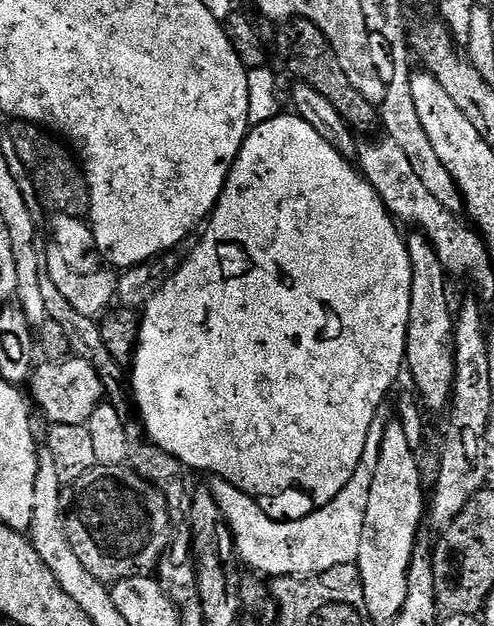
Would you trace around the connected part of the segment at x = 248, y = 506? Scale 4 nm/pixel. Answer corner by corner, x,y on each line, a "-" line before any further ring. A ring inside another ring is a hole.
359,468
353,472
357,480
350,478
347,486
329,504
322,504
318,512
296,520
272,520
259,510
252,496
237,491
231,482
220,478
211,484
215,502
221,511
221,519
228,531
233,531
233,540
238,544
237,552
265,578
277,576
316,576
340,563
354,563
359,554
359,542
363,538
363,522
367,510
368,494
365,480
369,472

